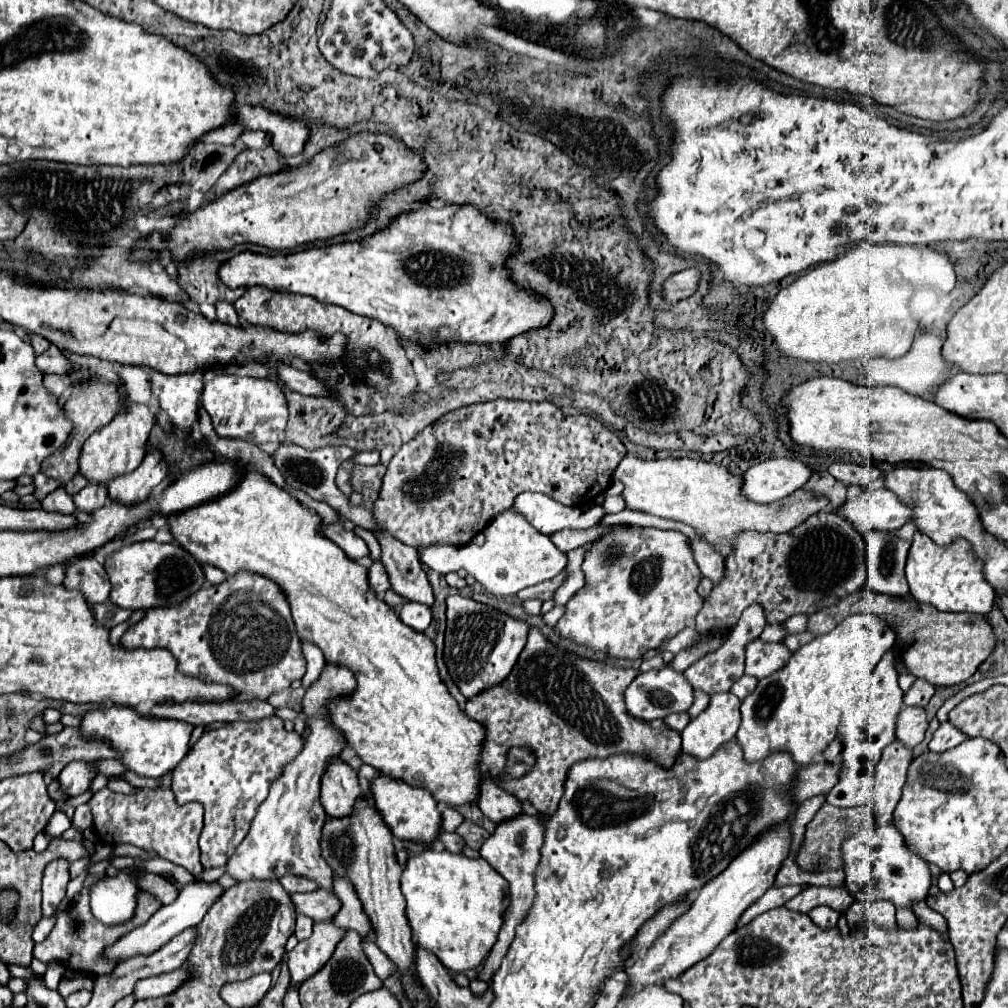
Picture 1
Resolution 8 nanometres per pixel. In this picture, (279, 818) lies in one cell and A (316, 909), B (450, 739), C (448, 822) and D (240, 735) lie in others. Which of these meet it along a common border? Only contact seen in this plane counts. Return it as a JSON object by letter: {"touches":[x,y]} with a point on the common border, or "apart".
{"A":{"touches":[325,889]},"B":{"touches":[341,698]},"C":"apart","D":{"touches":[263,801]}}

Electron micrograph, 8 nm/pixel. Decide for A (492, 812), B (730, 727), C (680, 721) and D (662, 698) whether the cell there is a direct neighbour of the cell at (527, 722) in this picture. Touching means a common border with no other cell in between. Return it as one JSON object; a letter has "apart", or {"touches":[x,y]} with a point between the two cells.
{"A":{"touches":[501,787]},"B":{"touches":[681,741]},"C":{"touches":[670,727]},"D":{"touches":[628,710]}}

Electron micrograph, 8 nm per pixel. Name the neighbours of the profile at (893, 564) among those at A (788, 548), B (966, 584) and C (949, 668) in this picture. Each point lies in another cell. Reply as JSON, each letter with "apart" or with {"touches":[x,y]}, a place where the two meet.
{"A":{"touches":[865,561]},"B":{"touches":[905,570]},"C":{"touches":[886,593]}}

